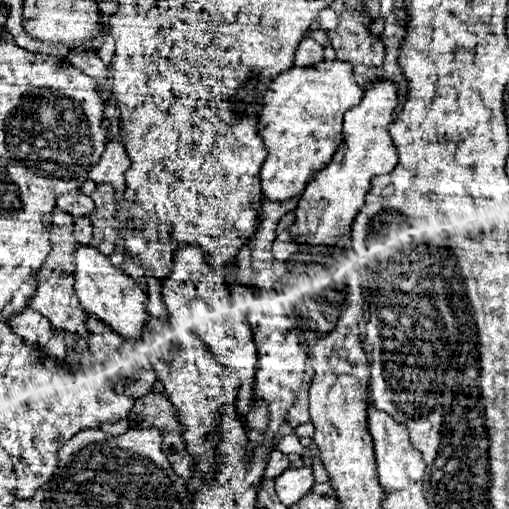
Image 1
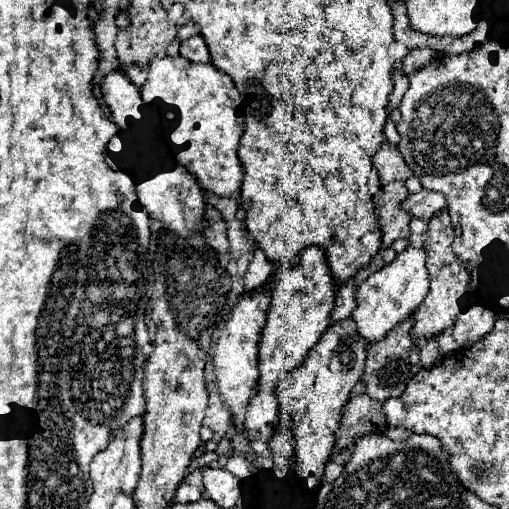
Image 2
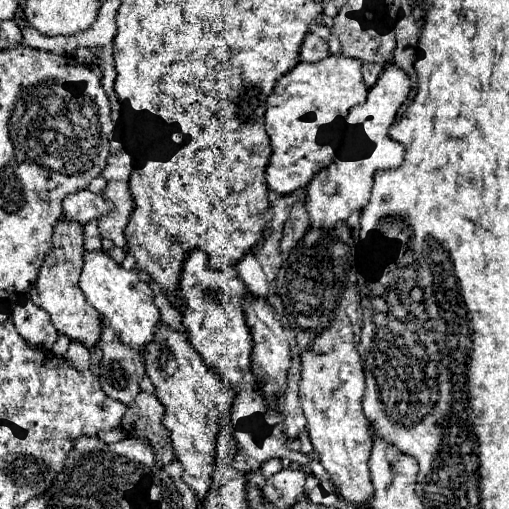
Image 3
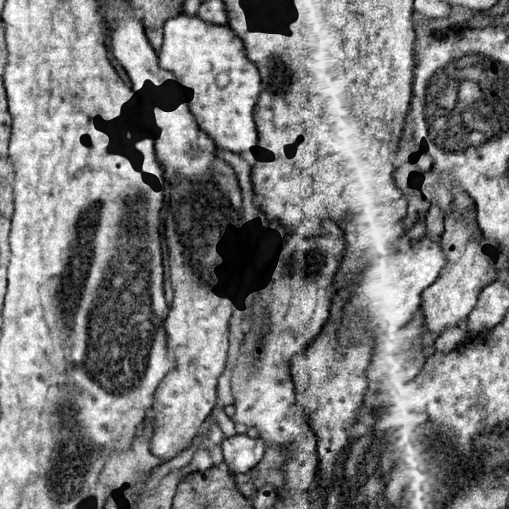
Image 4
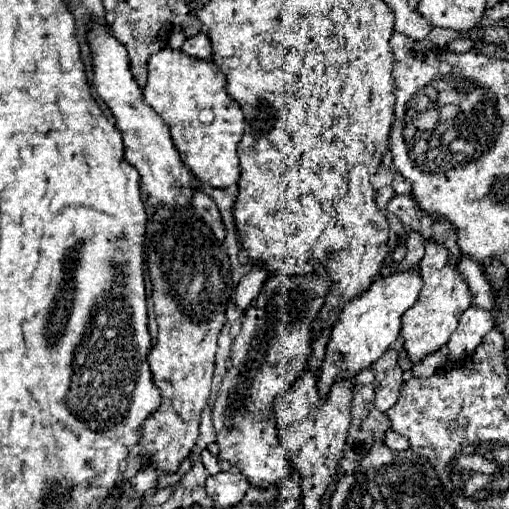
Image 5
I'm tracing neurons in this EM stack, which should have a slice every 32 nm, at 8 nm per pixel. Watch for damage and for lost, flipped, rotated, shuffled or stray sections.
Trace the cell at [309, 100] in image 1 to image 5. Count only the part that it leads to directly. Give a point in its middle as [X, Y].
[183, 91]

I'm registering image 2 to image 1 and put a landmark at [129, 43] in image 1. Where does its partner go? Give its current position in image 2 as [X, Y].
[373, 40]

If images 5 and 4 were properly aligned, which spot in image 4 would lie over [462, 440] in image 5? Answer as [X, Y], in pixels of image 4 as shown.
[482, 417]

